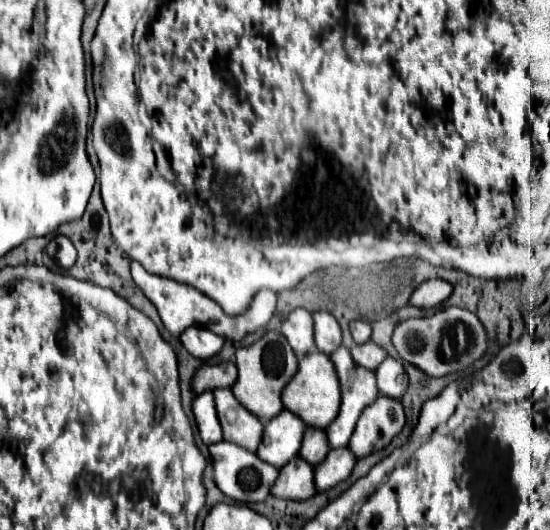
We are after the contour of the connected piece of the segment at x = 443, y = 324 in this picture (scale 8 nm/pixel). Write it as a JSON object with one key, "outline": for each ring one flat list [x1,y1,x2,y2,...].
{"outline":[[458,307,442,309,434,313,430,319,422,317,398,323,392,333,392,345,402,361,412,363,428,377,444,377,462,371,470,367,476,359,480,359,488,347,486,331,480,319,474,313]]}

